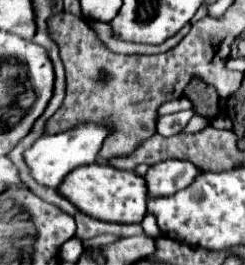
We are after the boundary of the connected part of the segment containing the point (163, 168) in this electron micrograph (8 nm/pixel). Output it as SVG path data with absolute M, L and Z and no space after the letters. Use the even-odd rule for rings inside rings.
M167 159L157 165L151 165L145 175L149 195L151 197L173 195L179 189L189 187L199 173L201 171L191 161L185 159Z

